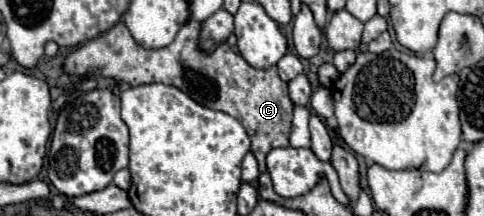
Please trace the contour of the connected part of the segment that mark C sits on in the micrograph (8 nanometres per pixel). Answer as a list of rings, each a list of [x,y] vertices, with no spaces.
[[[189,19],[179,33],[175,35],[173,43],[161,49],[145,49],[141,47],[129,33],[129,29],[125,27],[123,21],[119,21],[115,27],[111,27],[107,33],[83,43],[75,53],[71,53],[65,59],[65,71],[71,75],[101,75],[101,77],[111,77],[115,81],[125,81],[129,85],[149,85],[149,83],[165,83],[165,85],[173,85],[177,89],[181,89],[183,93],[187,93],[191,99],[195,99],[197,103],[201,103],[203,107],[215,109],[215,111],[223,111],[231,117],[235,117],[247,131],[247,135],[251,137],[251,153],[255,155],[257,163],[259,163],[259,171],[265,173],[265,153],[269,153],[269,149],[275,147],[285,147],[289,143],[289,131],[291,131],[291,119],[289,113],[293,111],[293,103],[287,95],[287,85],[285,81],[281,81],[281,77],[277,75],[277,67],[269,67],[265,69],[253,69],[239,53],[233,53],[233,49],[227,43],[219,43],[215,47],[213,53],[205,53],[199,49],[199,37],[201,37],[201,23]]]

